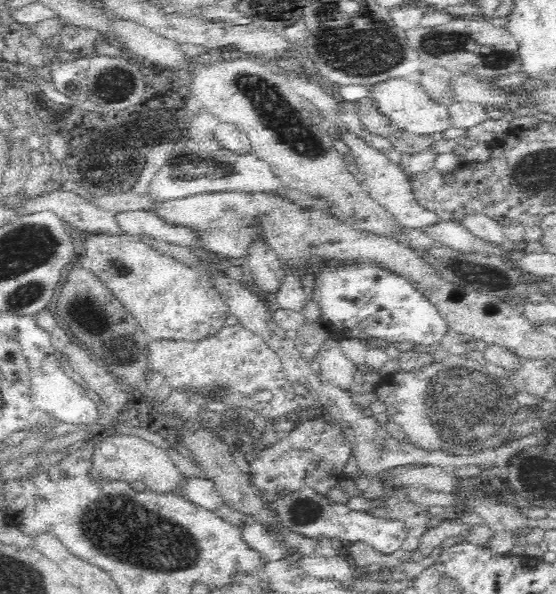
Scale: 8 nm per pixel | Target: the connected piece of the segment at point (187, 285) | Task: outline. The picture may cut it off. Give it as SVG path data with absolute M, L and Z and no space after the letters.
M89 234L82 259L133 315L141 334L147 339L201 340L226 324L228 308L212 285L212 265L211 269L206 265L201 266L203 270L191 270L131 234Z

